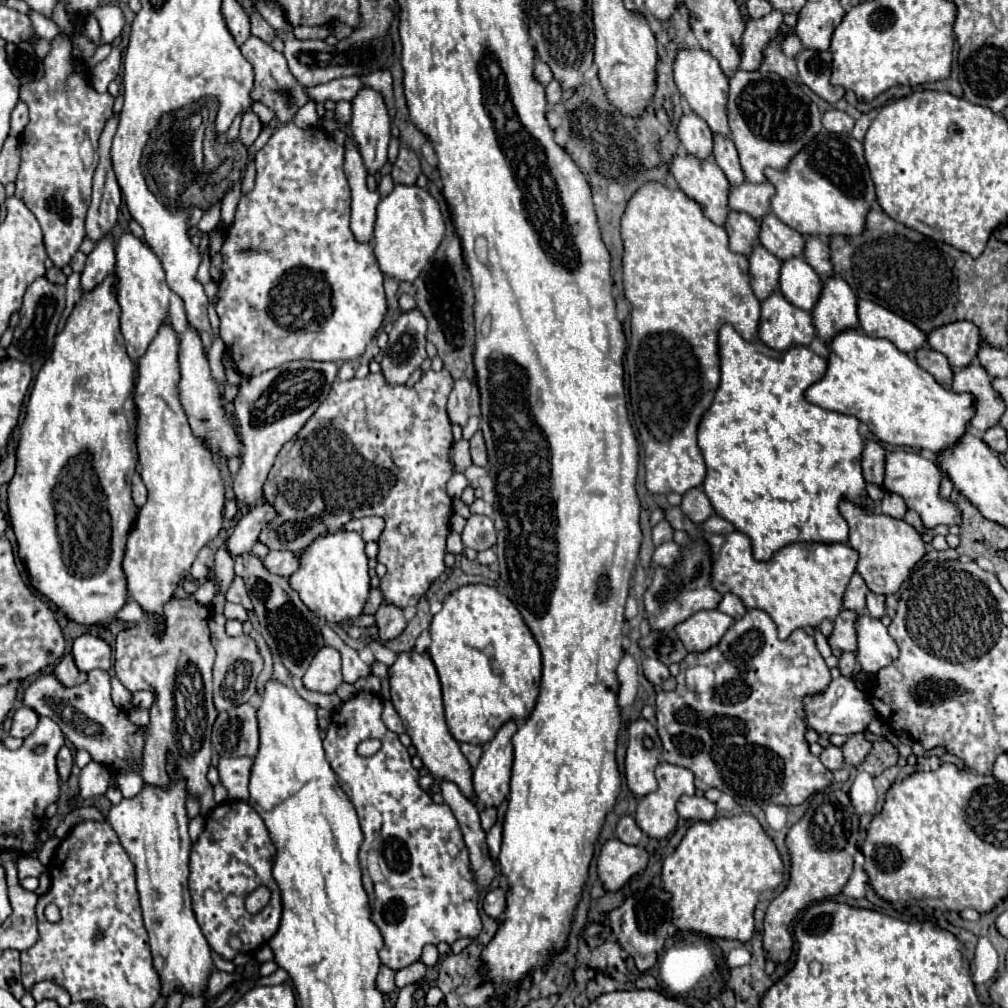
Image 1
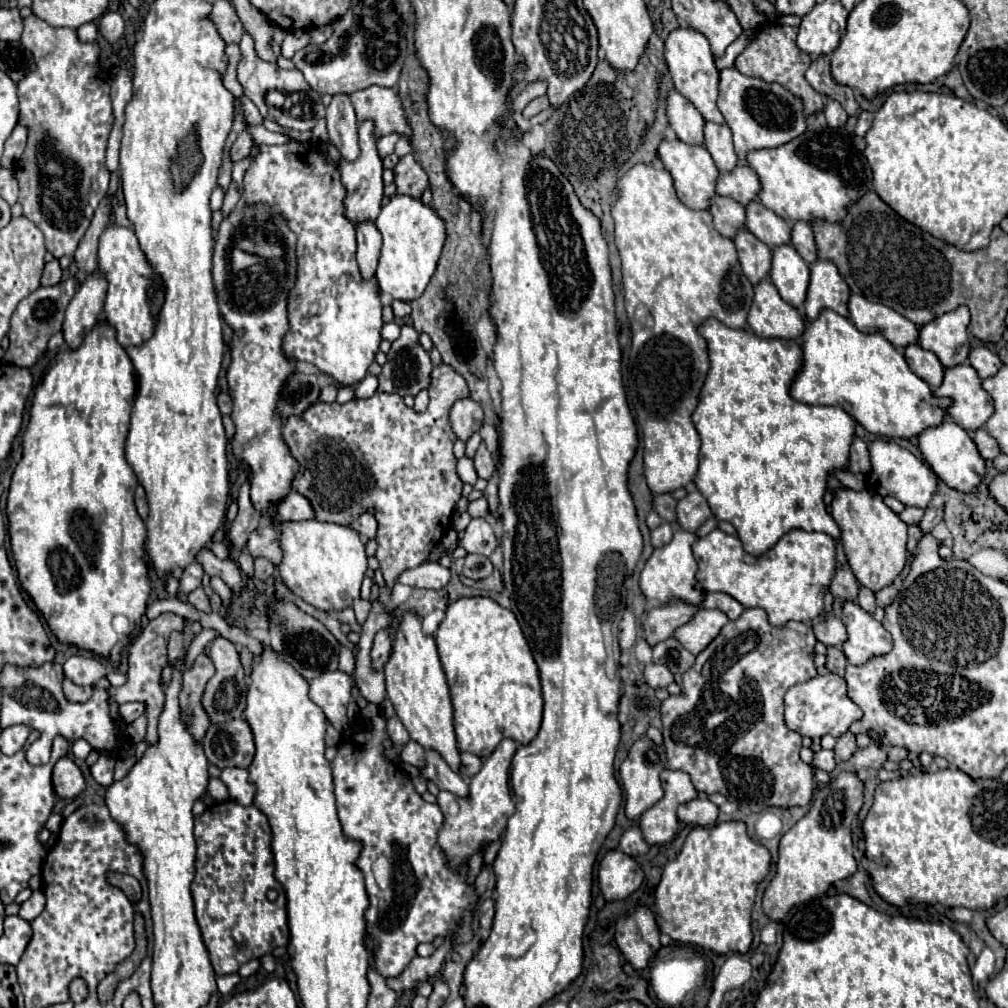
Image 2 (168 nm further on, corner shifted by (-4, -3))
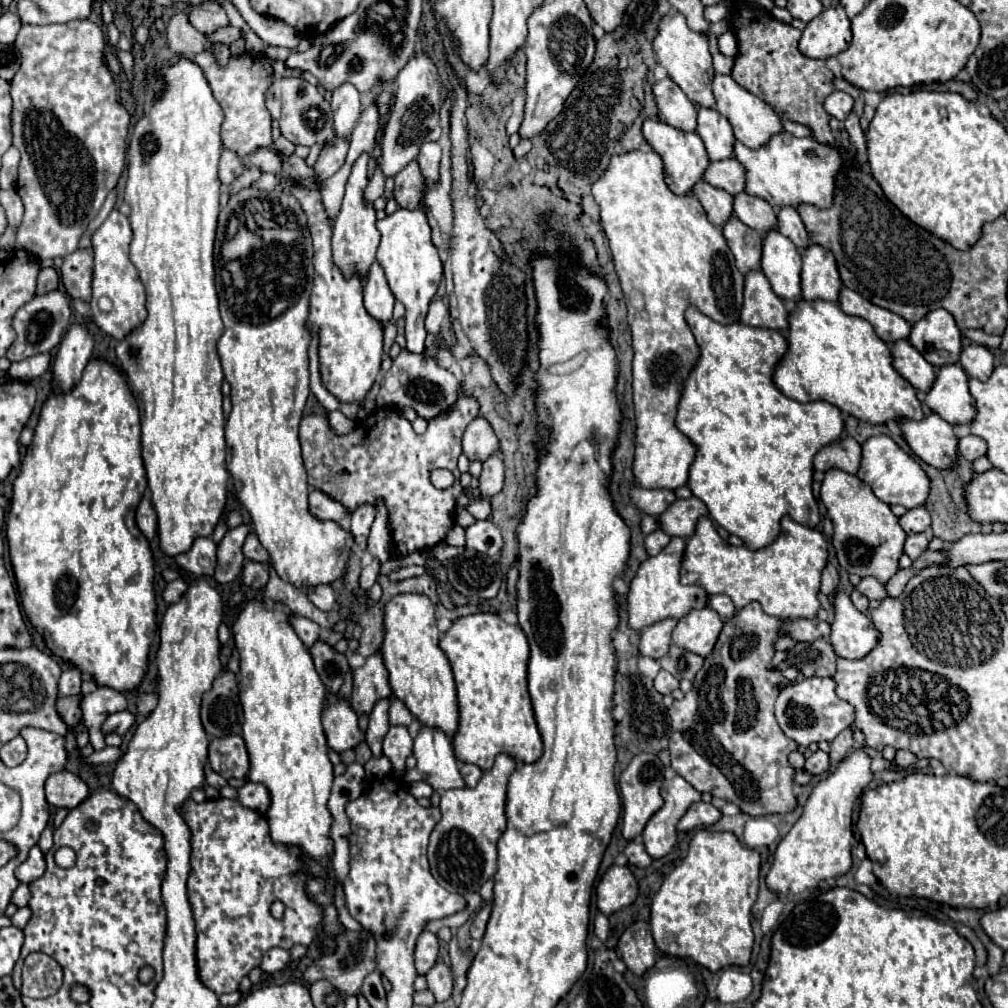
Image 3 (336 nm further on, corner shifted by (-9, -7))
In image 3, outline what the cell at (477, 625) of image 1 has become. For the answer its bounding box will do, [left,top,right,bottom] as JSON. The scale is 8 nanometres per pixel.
[441,614,543,770]

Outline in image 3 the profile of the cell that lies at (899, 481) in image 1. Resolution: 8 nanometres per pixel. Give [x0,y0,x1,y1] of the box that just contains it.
[857,436,929,508]

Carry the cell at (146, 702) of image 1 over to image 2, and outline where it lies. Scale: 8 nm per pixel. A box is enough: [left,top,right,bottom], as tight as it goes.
[120,702,146,724]

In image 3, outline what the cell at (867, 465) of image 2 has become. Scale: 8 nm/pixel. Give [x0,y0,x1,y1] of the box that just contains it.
[813,436,861,474]

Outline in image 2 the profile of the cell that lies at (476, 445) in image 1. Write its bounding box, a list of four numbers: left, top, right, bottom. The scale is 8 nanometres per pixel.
[474,442,496,480]

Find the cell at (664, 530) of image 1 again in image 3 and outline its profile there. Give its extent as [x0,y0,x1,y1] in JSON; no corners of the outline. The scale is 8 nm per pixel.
[645,528,669,556]

